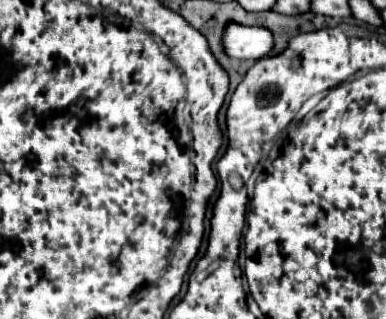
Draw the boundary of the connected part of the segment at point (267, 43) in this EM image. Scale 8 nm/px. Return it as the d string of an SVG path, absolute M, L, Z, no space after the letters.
M232 23L226 27L224 47L232 59L262 59L274 49L274 35L266 27L244 27Z

